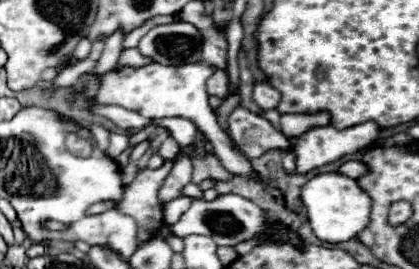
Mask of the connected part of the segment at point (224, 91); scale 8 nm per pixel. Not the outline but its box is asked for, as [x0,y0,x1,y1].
[207,70,229,98]

